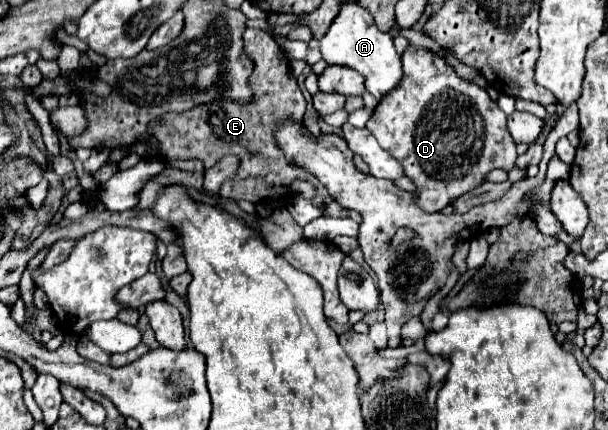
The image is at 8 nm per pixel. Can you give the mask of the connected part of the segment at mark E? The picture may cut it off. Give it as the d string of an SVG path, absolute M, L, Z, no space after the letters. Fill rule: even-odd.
M247 28L243 32L243 44L247 58L253 62L253 74L249 76L251 86L251 102L235 102L235 100L219 100L207 106L195 106L187 112L179 114L163 114L151 122L155 128L155 138L159 142L159 152L167 160L187 160L187 158L201 158L205 168L211 168L219 162L219 158L227 154L249 154L243 160L243 172L237 170L235 178L227 178L223 182L219 194L231 200L249 200L259 202L263 198L289 198L289 184L297 178L311 182L315 188L325 188L313 174L307 174L301 166L287 162L285 154L279 152L275 142L275 130L281 122L291 118L293 122L303 124L305 114L305 98L297 86L295 76L291 74L289 60L275 42L275 38L263 30Z

